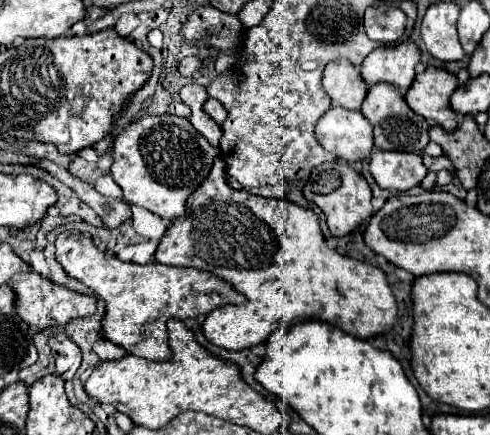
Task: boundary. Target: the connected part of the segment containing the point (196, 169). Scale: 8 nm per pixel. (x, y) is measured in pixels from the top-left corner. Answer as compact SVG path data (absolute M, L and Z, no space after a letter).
M173 114L143 116L133 122L115 138L113 152L115 162L111 166L111 176L121 186L125 202L143 206L167 220L185 214L189 194L193 194L209 176L213 158L219 154L217 148L193 130L187 118Z

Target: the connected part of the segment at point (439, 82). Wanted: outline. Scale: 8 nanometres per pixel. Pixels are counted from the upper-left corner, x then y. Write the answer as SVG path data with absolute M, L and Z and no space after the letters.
M429 66L417 74L411 88L405 94L409 108L427 120L439 124L445 132L457 128L457 114L449 106L449 98L457 88L457 78L443 68Z

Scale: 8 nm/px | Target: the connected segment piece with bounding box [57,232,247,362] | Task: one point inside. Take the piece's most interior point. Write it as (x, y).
(140, 299)

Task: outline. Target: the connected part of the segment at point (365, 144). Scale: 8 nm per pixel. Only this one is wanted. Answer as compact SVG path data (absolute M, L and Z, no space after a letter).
M339 106L327 110L317 122L315 134L325 150L333 152L347 164L361 162L371 156L371 124L359 110L345 110Z

